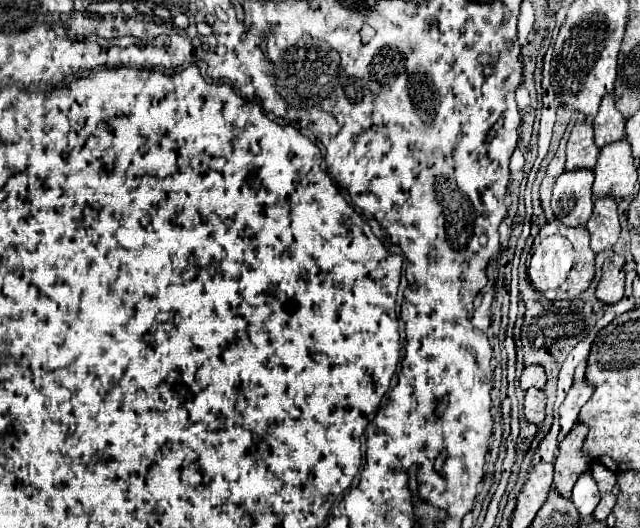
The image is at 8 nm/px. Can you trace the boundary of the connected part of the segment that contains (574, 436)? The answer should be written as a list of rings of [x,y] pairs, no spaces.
[[[575,423],[575,427],[559,443],[559,457],[555,461],[553,485],[565,497],[571,495],[575,479],[579,479],[579,475],[583,475],[591,467],[591,459],[583,455],[583,441],[587,433],[589,433],[587,425]]]

